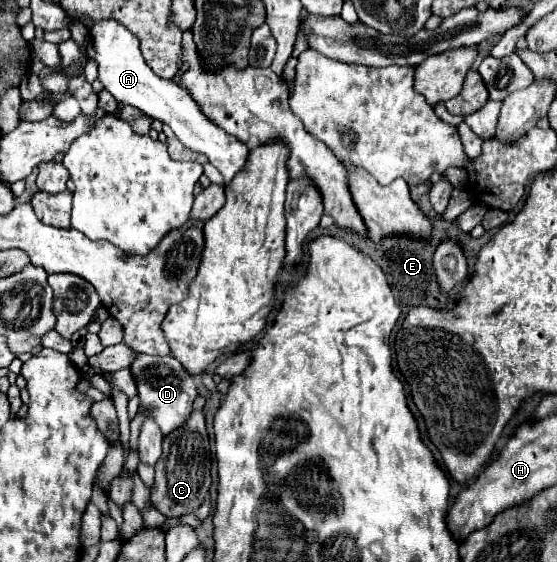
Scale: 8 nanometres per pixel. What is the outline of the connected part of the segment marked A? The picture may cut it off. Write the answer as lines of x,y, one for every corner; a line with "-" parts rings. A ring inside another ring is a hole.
111,19
101,23
91,23
89,31
91,31
91,41
87,45
87,53
99,63
99,81
105,85
105,89
119,103
137,107
141,113
169,125
185,147
207,155
211,165
217,167
219,173
223,175
225,185
231,183
233,175
237,175
237,171
243,169
249,149
239,139
233,139
233,135
225,133
221,127
209,121
183,87
153,75
151,67
143,61
137,37
125,31
121,23
113,23

